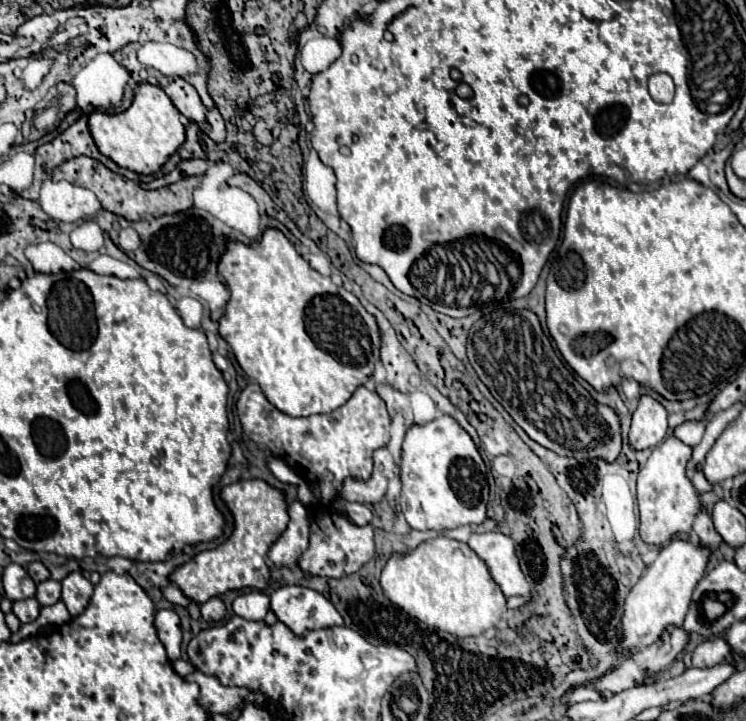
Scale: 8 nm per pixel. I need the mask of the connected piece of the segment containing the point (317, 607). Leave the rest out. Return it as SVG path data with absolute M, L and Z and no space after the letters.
M281 586L271 594L271 610L297 636L305 630L341 626L343 616L323 594L303 586Z

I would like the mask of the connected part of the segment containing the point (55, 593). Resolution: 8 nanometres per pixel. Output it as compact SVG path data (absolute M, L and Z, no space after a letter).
M45 580L37 584L37 594L35 594L37 602L41 606L51 606L61 598L61 584L57 580Z

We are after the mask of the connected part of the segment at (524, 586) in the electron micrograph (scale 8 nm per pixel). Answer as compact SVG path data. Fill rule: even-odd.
M501 532L471 534L467 546L487 564L491 578L505 596L527 596L529 584L515 560L513 540Z

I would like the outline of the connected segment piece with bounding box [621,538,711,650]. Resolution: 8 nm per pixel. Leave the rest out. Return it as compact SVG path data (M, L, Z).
M673 538L669 540L655 562L645 570L645 574L639 578L639 582L633 586L625 600L625 612L623 612L623 636L621 636L621 648L633 650L639 646L649 646L655 640L659 640L663 628L667 624L681 626L685 620L685 614L691 604L691 594L699 580L707 574L707 564L711 558L711 548L705 544L693 544L689 540Z

